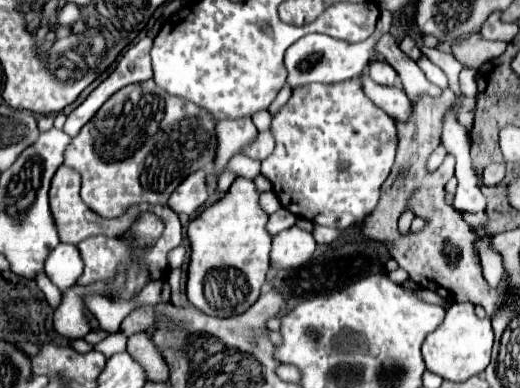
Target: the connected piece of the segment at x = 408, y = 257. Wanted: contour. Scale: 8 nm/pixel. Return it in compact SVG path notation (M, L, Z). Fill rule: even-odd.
M444 89L439 99L421 99L421 103L413 107L413 123L397 123L397 159L389 179L381 187L377 211L373 211L363 223L363 233L371 239L385 241L389 253L397 259L399 267L409 273L411 281L419 283L425 289L437 291L447 303L471 301L473 305L481 305L487 315L493 315L499 307L501 295L499 291L489 289L481 275L481 265L477 263L477 255L473 253L475 235L469 231L469 227L465 227L465 223L461 223L461 215L445 201L443 189L455 175L455 159L449 155L433 173L427 169L427 159L439 145L445 115L456 104L459 105L458 120L467 129L474 122L477 99L465 96L459 102L449 89ZM407 207L417 217L427 219L425 233L399 235L397 219Z

